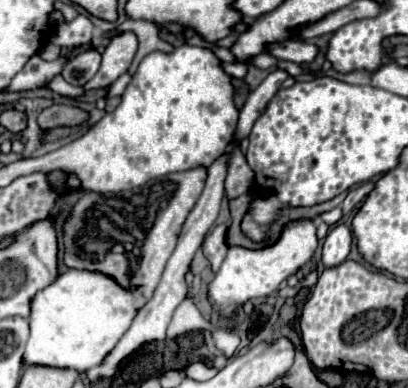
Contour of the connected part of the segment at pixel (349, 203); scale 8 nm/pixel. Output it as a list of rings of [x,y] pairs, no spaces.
[[[365,182],[365,184],[361,184],[361,186],[353,188],[353,190],[349,190],[347,196],[345,196],[345,200],[343,200],[343,204],[341,204],[343,214],[349,214],[349,212],[371,192],[371,188],[373,188],[373,182]]]

